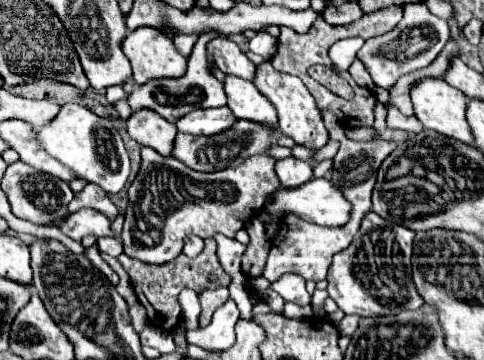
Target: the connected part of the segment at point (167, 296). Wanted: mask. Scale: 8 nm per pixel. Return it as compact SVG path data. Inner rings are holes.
M206 238L204 240L206 246L204 250L196 256L196 258L188 258L186 254L180 254L178 258L174 258L170 264L156 264L156 266L148 266L146 262L136 262L134 258L128 258L126 254L118 256L118 262L124 266L124 270L130 276L132 288L140 300L140 304L146 308L148 312L148 320L164 330L172 330L178 322L180 322L180 304L178 304L178 294L182 288L192 288L196 292L202 292L208 286L228 286L230 278L228 274L222 270L218 258L216 258L216 242L214 238ZM210 276L216 276L216 280L210 280Z

